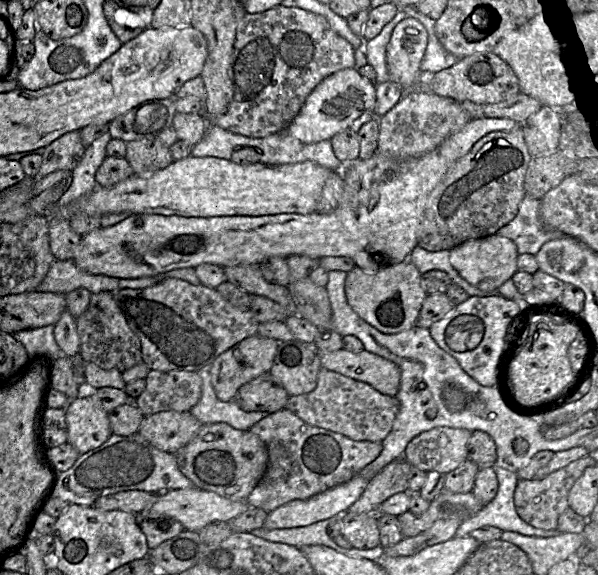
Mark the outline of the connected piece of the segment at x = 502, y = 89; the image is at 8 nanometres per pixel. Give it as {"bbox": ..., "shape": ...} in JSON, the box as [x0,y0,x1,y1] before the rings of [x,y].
{"bbox":[431,52,520,104],"shape":[[[494,52],[475,53],[434,74],[431,81],[432,93],[451,98],[459,103],[469,100],[479,104],[503,102],[520,92],[519,81],[513,69]]]}

